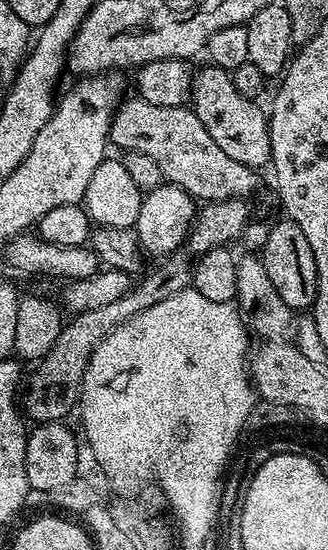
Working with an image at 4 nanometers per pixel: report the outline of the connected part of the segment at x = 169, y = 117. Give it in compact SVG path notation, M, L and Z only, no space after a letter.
M132 98L120 105L113 113L113 121L109 126L109 140L117 143L125 152L138 152L147 154L152 158L155 166L159 166L162 177L170 184L177 184L184 192L189 193L197 202L241 202L257 188L258 173L254 169L243 166L243 162L235 162L221 149L207 134L207 126L199 122L199 118L193 113L192 107L182 106L151 106L151 102L140 98Z

